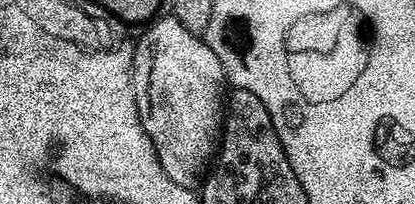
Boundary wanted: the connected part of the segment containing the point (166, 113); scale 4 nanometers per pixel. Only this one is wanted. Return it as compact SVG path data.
M172 16L161 18L145 27L147 30L143 32L142 39L138 38L133 47L134 99L144 132L148 132L156 148L156 156L160 156L162 170L168 172L168 176L176 180L178 186L194 188L203 181L208 167L215 161L216 151L220 146L220 131L224 119L224 91L228 83L216 52L212 52L205 37L188 32L188 28L184 28L184 24L180 24Z

